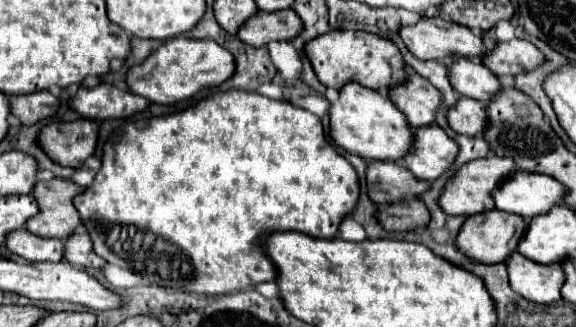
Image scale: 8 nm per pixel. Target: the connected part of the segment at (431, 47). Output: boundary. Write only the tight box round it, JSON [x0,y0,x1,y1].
[400,17,488,61]

